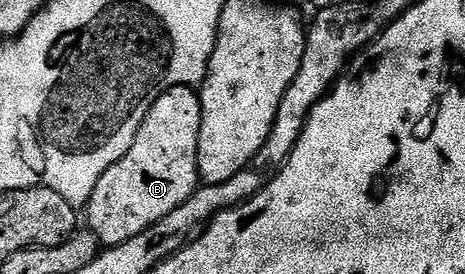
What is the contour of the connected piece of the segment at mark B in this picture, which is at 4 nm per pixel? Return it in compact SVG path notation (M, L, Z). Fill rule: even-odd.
M176 86L159 96L147 112L131 148L103 176L87 203L88 229L102 247L121 246L123 240L139 236L167 212L175 212L199 185L199 128L201 96L192 86Z

